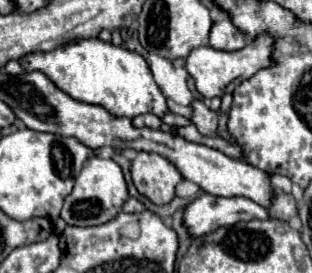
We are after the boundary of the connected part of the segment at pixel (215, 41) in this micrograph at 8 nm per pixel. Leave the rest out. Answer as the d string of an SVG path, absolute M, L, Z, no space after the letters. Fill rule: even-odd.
M222 20L218 24L212 26L210 30L210 46L216 50L226 50L226 52L234 52L244 48L246 44L246 36L244 32L240 32L232 20Z

